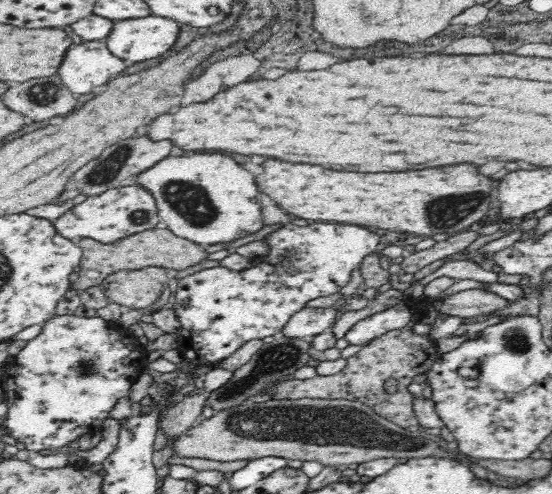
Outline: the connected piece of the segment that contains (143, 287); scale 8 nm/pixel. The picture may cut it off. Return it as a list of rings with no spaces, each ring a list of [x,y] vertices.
[[[151,266],[115,272],[107,276],[102,285],[112,302],[141,310],[151,306],[161,296],[167,280],[165,269]]]

